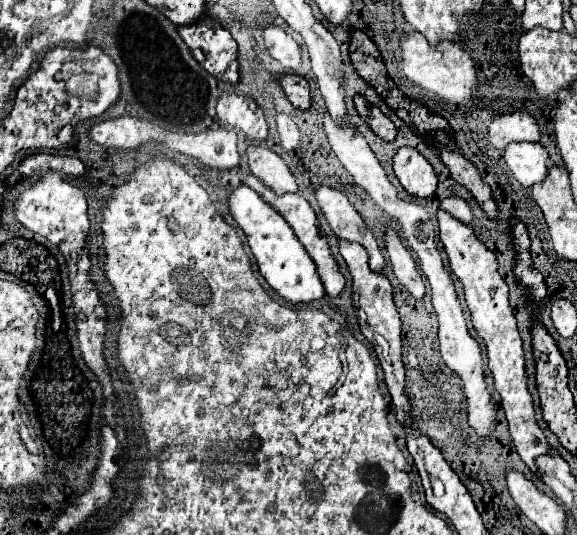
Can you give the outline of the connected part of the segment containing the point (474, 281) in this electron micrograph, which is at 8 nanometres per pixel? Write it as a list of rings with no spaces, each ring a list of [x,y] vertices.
[[[439,210],[439,238],[445,244],[445,252],[449,256],[449,264],[453,274],[461,280],[465,288],[465,300],[467,308],[471,312],[471,322],[475,332],[483,338],[487,346],[487,358],[489,358],[489,370],[495,378],[495,388],[503,398],[503,410],[507,416],[509,432],[513,438],[513,446],[519,452],[521,460],[529,466],[533,474],[539,476],[539,470],[535,466],[535,458],[549,454],[551,446],[547,444],[545,434],[535,422],[533,412],[533,398],[527,390],[527,374],[525,374],[525,360],[523,360],[523,348],[521,348],[521,336],[517,332],[515,316],[507,300],[507,284],[497,272],[497,260],[491,250],[485,248],[485,244],[475,236],[473,228],[461,224],[459,220],[451,218],[447,212]]]

